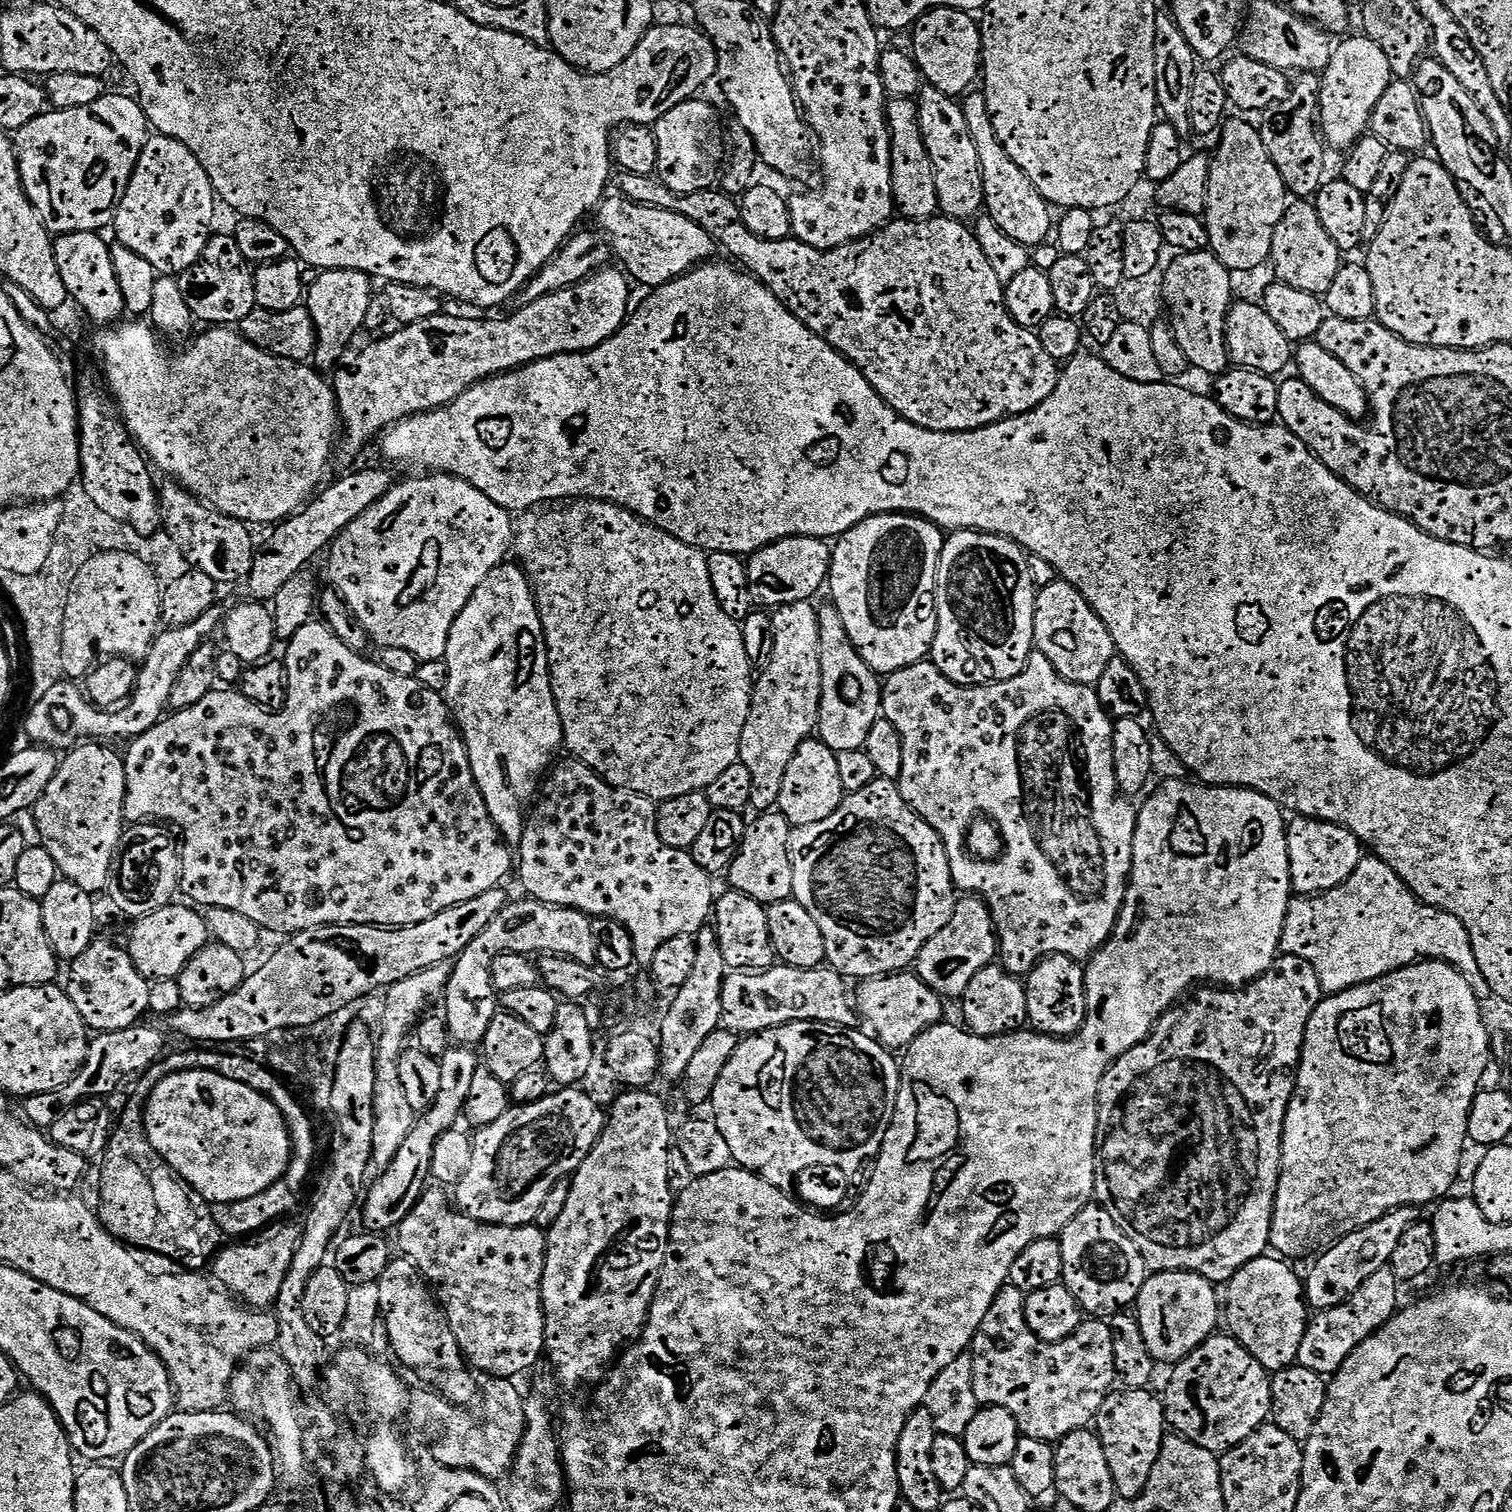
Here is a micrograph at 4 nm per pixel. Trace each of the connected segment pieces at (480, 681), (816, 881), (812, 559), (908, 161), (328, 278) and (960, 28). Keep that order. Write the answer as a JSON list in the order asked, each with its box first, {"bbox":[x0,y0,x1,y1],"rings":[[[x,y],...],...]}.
[{"bbox":[442,562,564,846],"rings":[[[505,562],[486,574],[486,582],[474,590],[470,602],[466,602],[462,614],[450,630],[450,642],[446,646],[443,663],[448,664],[448,685],[442,688],[442,692],[448,711],[464,737],[464,745],[470,754],[470,766],[474,770],[478,790],[486,802],[486,810],[490,810],[490,818],[494,818],[494,826],[498,826],[504,841],[510,846],[519,846],[526,813],[546,773],[557,759],[556,751],[564,748],[562,718],[558,714],[552,689],[548,647],[544,641],[536,593],[519,563]]]},{"bbox":[792,778,958,981],"rings":[[[877,778],[874,782],[870,782],[870,786],[866,786],[866,790],[858,790],[857,792],[845,795],[844,800],[838,806],[838,810],[834,814],[830,814],[830,818],[826,818],[826,822],[814,822],[814,826],[802,826],[801,828],[793,828],[792,830],[792,869],[794,870],[794,886],[792,887],[793,897],[802,905],[806,906],[806,910],[810,910],[810,918],[814,918],[814,922],[818,922],[818,930],[822,930],[824,935],[824,955],[827,963],[831,965],[835,971],[839,972],[845,978],[853,978],[857,976],[857,981],[875,980],[878,976],[891,976],[894,972],[905,971],[909,966],[915,965],[916,955],[922,950],[922,946],[926,946],[926,942],[930,942],[930,938],[934,938],[934,934],[938,934],[938,930],[942,930],[942,926],[946,926],[950,922],[950,918],[954,914],[958,903],[958,889],[956,883],[952,881],[950,874],[950,862],[946,858],[946,850],[944,843],[938,833],[926,823],[913,808],[908,805],[906,798],[902,798],[900,793],[900,785],[895,780],[886,780]]]},{"bbox":[747,536,833,610],"rings":[[[787,536],[747,559],[751,600],[755,607],[775,610],[783,605],[807,603],[827,585],[832,571],[833,547],[813,536]]]},{"bbox":[888,99,940,220],"rings":[[[915,99],[888,102],[888,129],[892,143],[892,197],[896,199],[895,211],[905,220],[930,220],[940,212],[938,186],[934,182],[934,166],[926,154],[926,142],[920,129],[920,110]]]},{"bbox":[306,270,373,369],"rings":[[[324,270],[316,281],[306,288],[306,307],[316,327],[316,354],[314,364],[317,369],[332,368],[344,356],[344,347],[360,332],[360,327],[368,320],[372,308],[373,277],[354,271]]]},{"bbox":[910,8,984,98],"rings":[[[936,8],[917,20],[911,29],[912,48],[910,55],[920,68],[920,75],[931,87],[942,94],[960,98],[982,76],[982,53],[984,42],[982,28],[971,15],[953,8]]]}]

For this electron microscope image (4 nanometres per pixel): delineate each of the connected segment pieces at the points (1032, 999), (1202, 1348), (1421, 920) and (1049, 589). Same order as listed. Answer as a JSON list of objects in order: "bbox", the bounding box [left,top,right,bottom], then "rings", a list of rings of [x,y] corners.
[{"bbox":[1026,956,1088,1036],"rings":[[[1045,956],[1026,977],[1028,1024],[1041,1036],[1075,1036],[1088,1016],[1085,965],[1068,956]]]},{"bbox":[1162,1334,1272,1454],"rings":[[[1213,1334],[1199,1344],[1185,1360],[1171,1369],[1168,1389],[1162,1392],[1164,1414],[1173,1433],[1186,1437],[1206,1450],[1223,1454],[1254,1434],[1269,1419],[1272,1410],[1272,1382],[1269,1369],[1256,1361],[1231,1334]]]},{"bbox":[1280,854,1493,1002],"rings":[[[1371,854],[1360,859],[1358,870],[1354,870],[1354,874],[1342,882],[1342,886],[1323,892],[1320,896],[1296,896],[1293,899],[1288,905],[1280,951],[1310,962],[1310,966],[1314,966],[1314,974],[1318,974],[1320,990],[1324,994],[1345,992],[1399,968],[1419,964],[1421,960],[1440,960],[1458,969],[1482,1002],[1493,999],[1492,988],[1482,974],[1482,966],[1478,966],[1478,958],[1474,958],[1474,946],[1466,926],[1462,926],[1454,914],[1446,914],[1421,902],[1406,886],[1406,882],[1402,882],[1402,878],[1398,878],[1398,874],[1386,866],[1386,862]]]},{"bbox":[1035,578,1117,686],"rings":[[[1059,578],[1053,581],[1053,584],[1048,584],[1045,588],[1043,585],[1036,594],[1035,651],[1043,654],[1062,678],[1075,684],[1095,686],[1102,678],[1106,666],[1117,659],[1114,638],[1110,638],[1106,622],[1098,618],[1090,602],[1086,602],[1086,598],[1082,598],[1082,594],[1074,590],[1074,586]]]}]

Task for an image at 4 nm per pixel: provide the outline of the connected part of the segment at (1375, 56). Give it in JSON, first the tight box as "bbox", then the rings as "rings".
{"bbox":[1318,34,1394,149],"rings":[[[1363,34],[1349,35],[1335,45],[1332,61],[1322,73],[1320,86],[1320,119],[1318,127],[1327,143],[1336,148],[1351,149],[1352,145],[1369,131],[1374,106],[1388,89],[1394,77],[1390,70],[1390,58],[1382,54],[1378,46]]]}

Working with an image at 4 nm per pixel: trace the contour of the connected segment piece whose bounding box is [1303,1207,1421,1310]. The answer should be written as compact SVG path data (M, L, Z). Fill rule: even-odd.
M1419 1207L1395 1208L1378 1218L1378 1222L1359 1228L1357 1232L1342 1237L1337 1244L1319 1253L1315 1257L1316 1265L1308 1272L1308 1280L1306 1276L1303 1281L1307 1307L1312 1310L1337 1308L1356 1293L1358 1286L1362 1286L1370 1274L1378 1274L1378 1270L1389 1267L1394 1249L1398 1242L1402 1242L1402 1234L1406 1234L1406 1230L1410 1230L1410 1226L1421 1219L1420 1212Z

